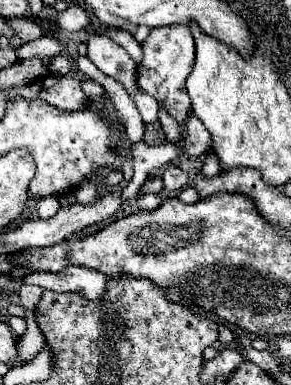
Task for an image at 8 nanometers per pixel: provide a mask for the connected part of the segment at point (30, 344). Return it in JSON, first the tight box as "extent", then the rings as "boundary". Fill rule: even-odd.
{"extent":[17,311,45,365],"boundary":[[[27,311],[27,313],[25,313],[25,323],[27,323],[27,329],[25,329],[25,333],[17,339],[17,347],[19,347],[17,355],[19,355],[21,361],[23,361],[21,365],[31,363],[31,361],[39,355],[39,351],[45,347],[45,337],[43,337],[43,333],[41,333],[39,327],[37,327],[35,313],[33,313],[33,311]]]}

